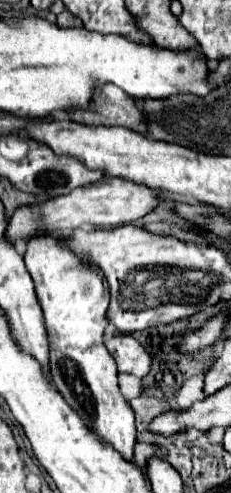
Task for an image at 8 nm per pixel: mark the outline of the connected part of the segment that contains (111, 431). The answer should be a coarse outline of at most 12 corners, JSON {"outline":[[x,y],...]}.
{"outline":[[46,233],[26,267],[54,385],[132,461],[134,411],[102,343],[108,283]]}

